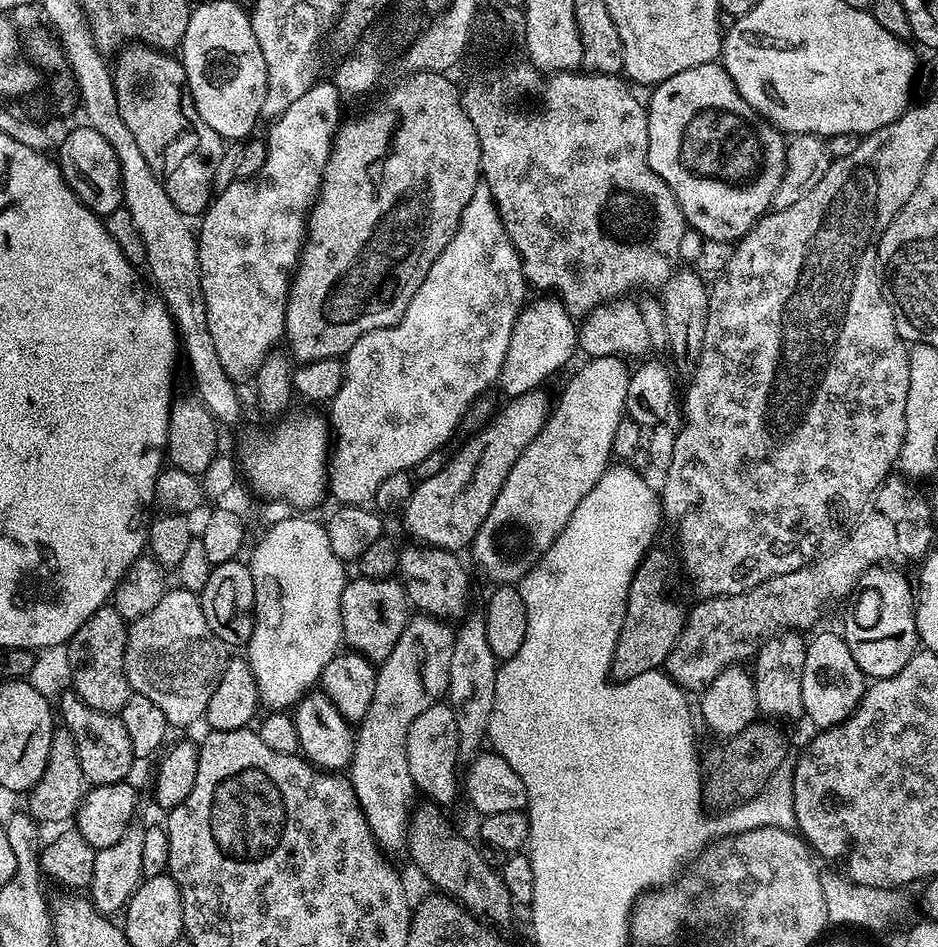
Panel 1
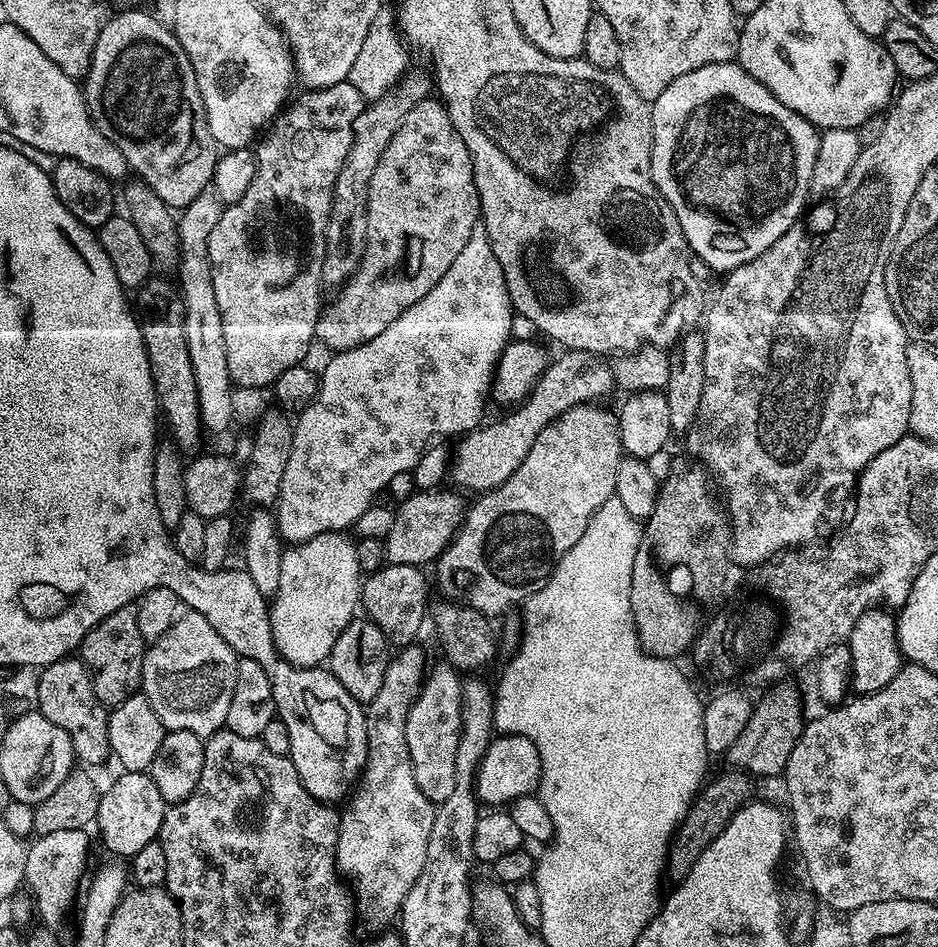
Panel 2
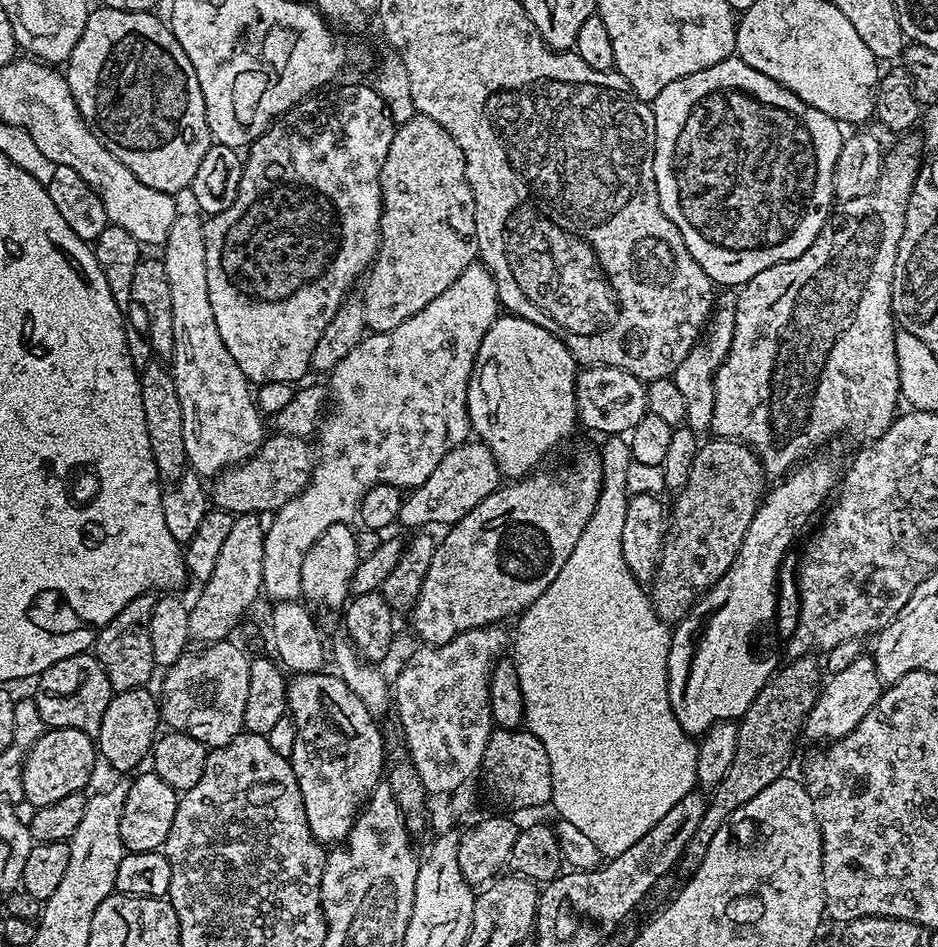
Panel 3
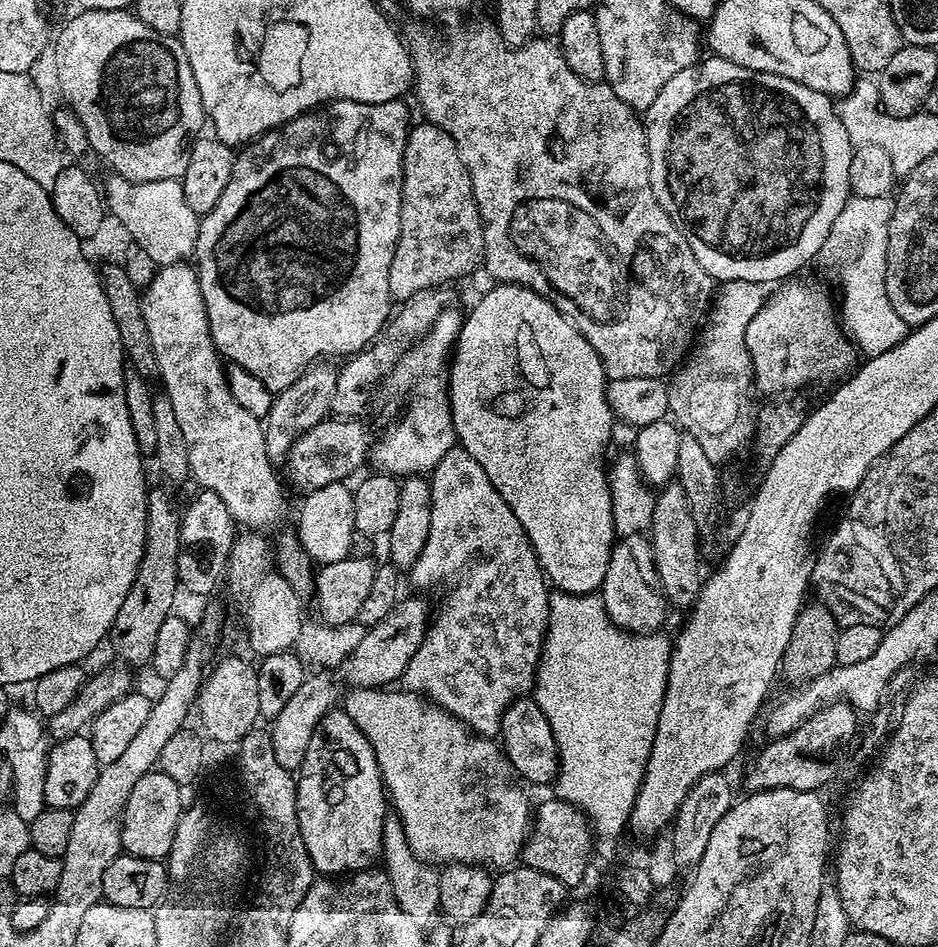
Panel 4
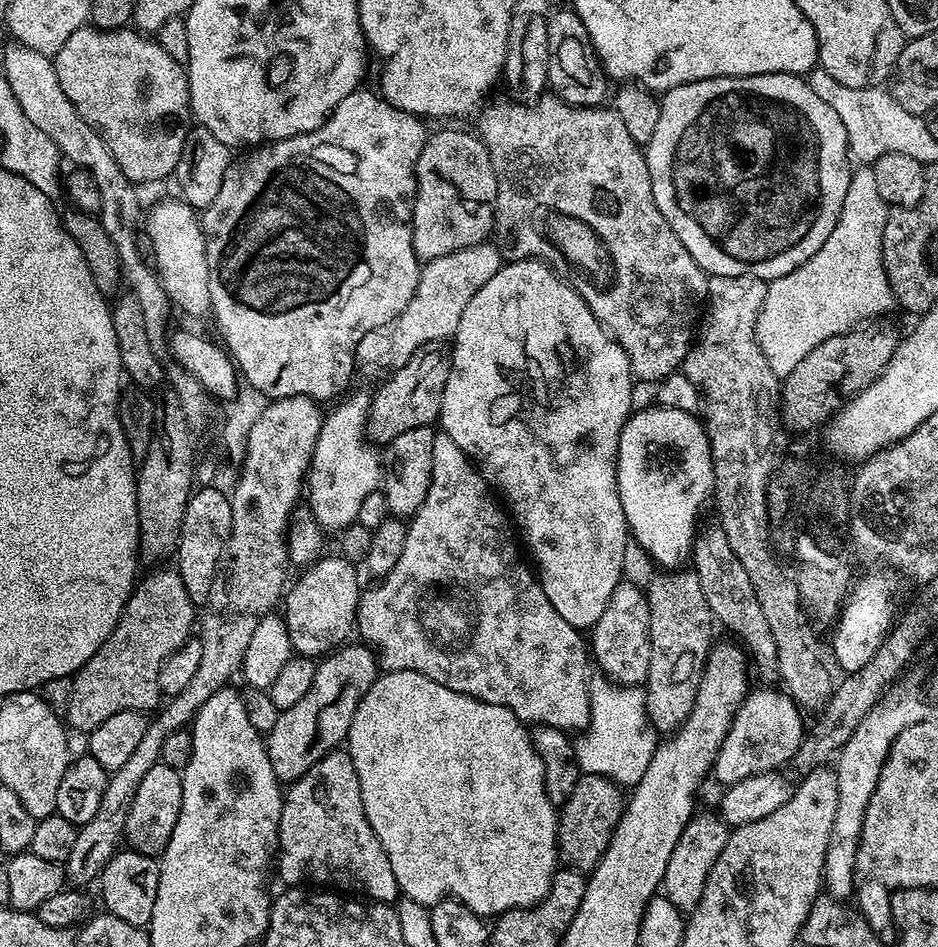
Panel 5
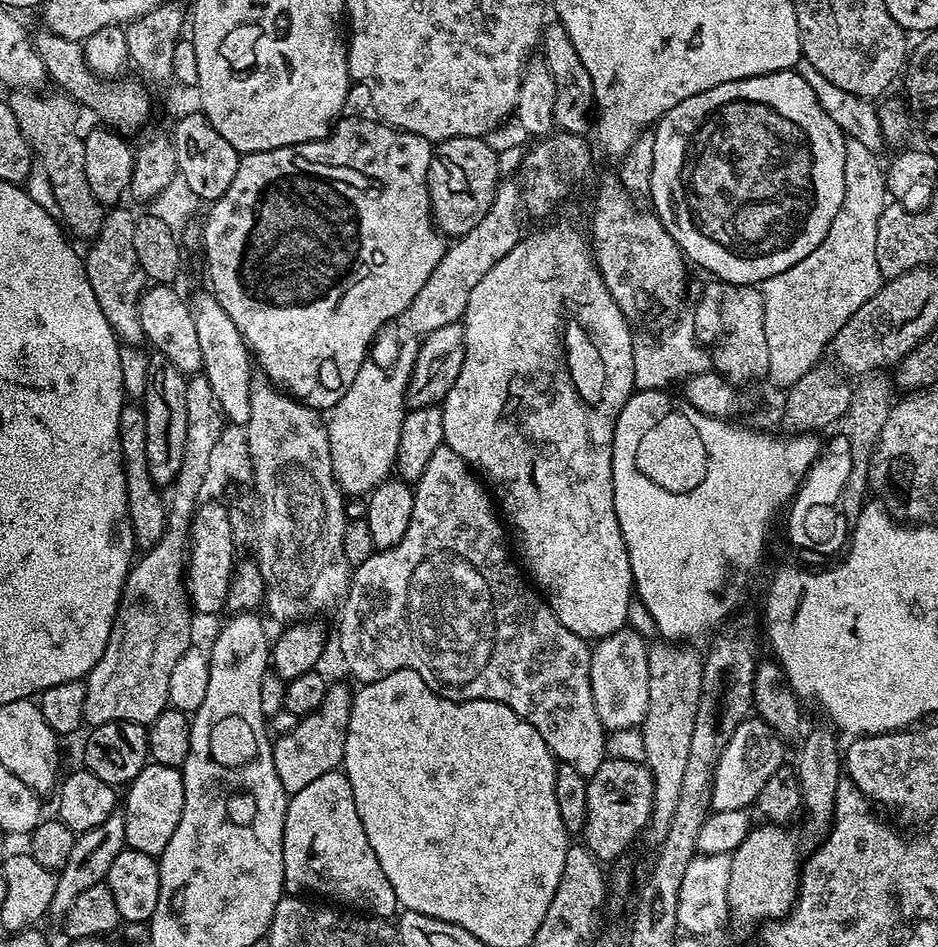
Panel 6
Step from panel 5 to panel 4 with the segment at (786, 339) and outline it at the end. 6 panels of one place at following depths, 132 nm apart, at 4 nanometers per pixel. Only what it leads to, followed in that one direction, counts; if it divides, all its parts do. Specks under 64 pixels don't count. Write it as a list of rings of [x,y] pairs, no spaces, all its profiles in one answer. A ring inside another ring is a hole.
[[[849,195],[828,235],[826,256],[840,263],[840,288],[844,291],[842,324],[865,357],[886,354],[886,350],[902,343],[910,331],[910,325],[898,318],[886,294],[888,223],[893,203],[891,195],[882,198]]]

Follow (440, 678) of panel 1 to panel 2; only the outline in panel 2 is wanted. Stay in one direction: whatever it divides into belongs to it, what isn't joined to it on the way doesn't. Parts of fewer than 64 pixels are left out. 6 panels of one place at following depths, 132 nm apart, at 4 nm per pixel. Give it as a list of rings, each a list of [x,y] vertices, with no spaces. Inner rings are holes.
[[[416,642],[407,646],[409,648],[402,649],[397,656],[395,653],[389,659],[378,694],[367,701],[364,721],[368,757],[364,763],[364,771],[360,773],[360,779],[347,801],[348,809],[340,816],[340,833],[336,843],[336,866],[350,881],[355,915],[359,923],[361,920],[372,928],[380,928],[376,930],[387,929],[391,925],[388,923],[391,920],[393,923],[399,917],[406,894],[414,886],[418,874],[422,874],[426,862],[426,846],[430,842],[430,826],[434,826],[436,817],[436,808],[432,801],[426,798],[426,794],[422,794],[422,790],[418,790],[418,782],[414,782],[410,746],[406,746],[406,714],[410,714],[410,706],[418,698],[426,675],[423,650]]]

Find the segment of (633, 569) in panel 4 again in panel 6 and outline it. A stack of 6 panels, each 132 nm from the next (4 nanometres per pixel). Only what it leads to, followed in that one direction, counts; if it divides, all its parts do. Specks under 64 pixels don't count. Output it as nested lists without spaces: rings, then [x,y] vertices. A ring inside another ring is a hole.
[[[625,626],[597,641],[592,647],[590,662],[591,694],[596,713],[607,731],[641,727],[648,708],[649,660],[648,644],[640,635]]]

